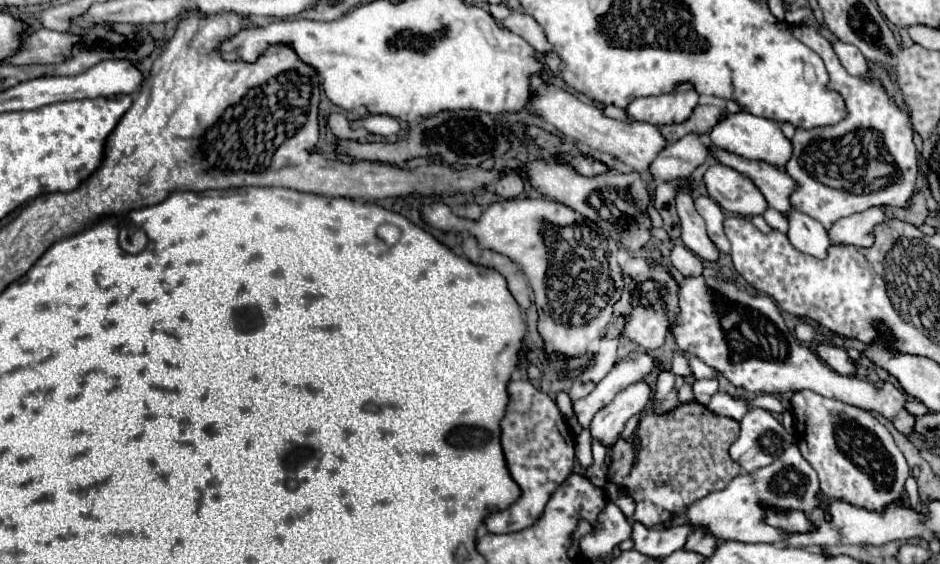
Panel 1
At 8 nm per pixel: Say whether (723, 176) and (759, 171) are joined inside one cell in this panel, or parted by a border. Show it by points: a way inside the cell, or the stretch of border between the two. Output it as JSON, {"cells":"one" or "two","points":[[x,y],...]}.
{"cells":"two","points":[[719,163],[734,168],[734,170],[744,174],[744,176],[748,176],[760,189],[760,192],[764,194],[769,207]]}

